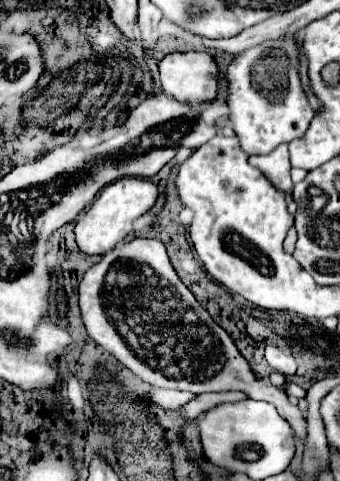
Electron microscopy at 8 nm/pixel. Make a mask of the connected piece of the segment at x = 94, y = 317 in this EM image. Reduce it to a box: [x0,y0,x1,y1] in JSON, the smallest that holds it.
[79,239,305,443]

